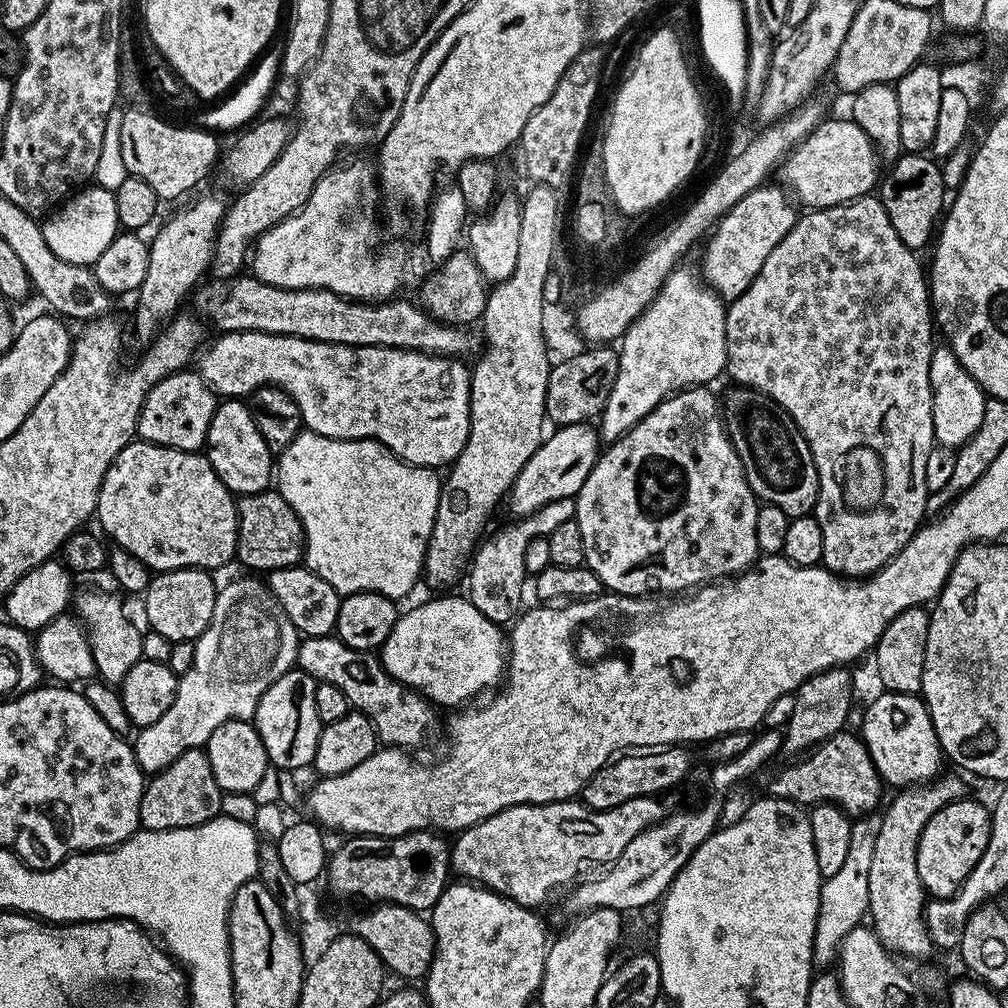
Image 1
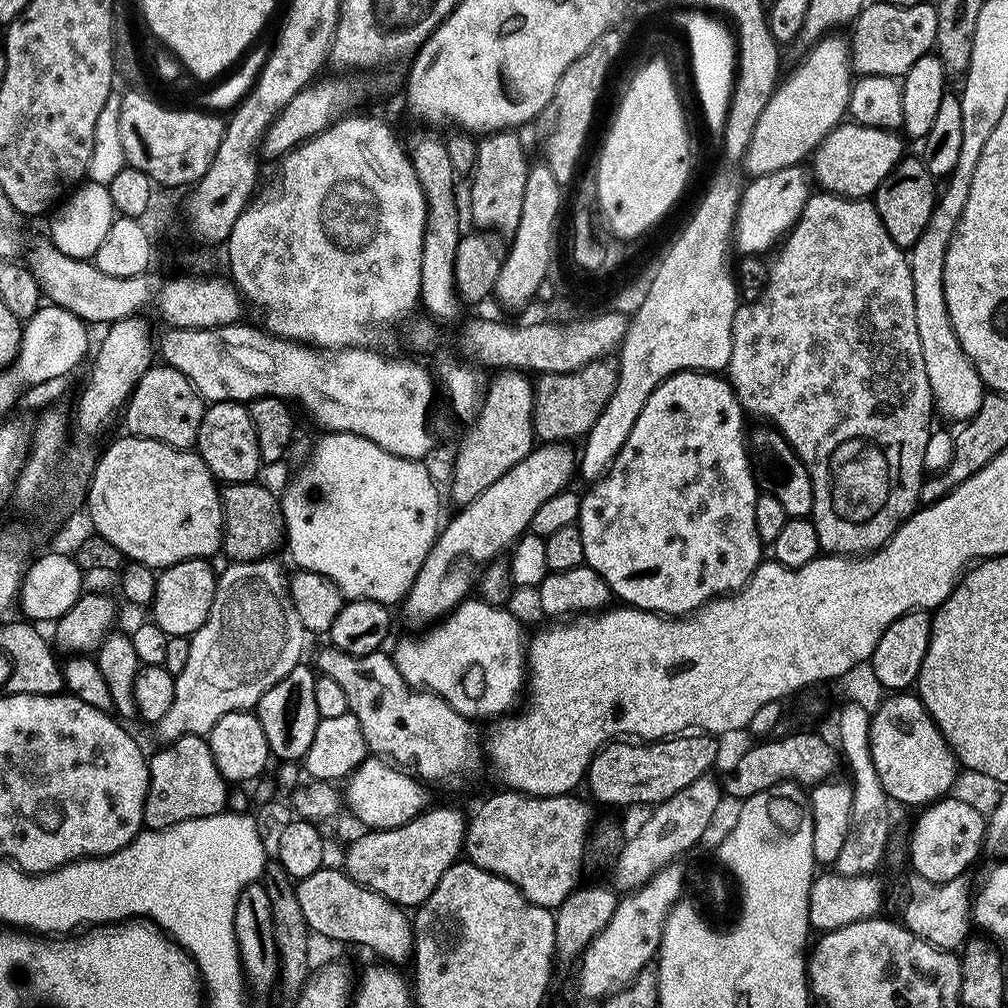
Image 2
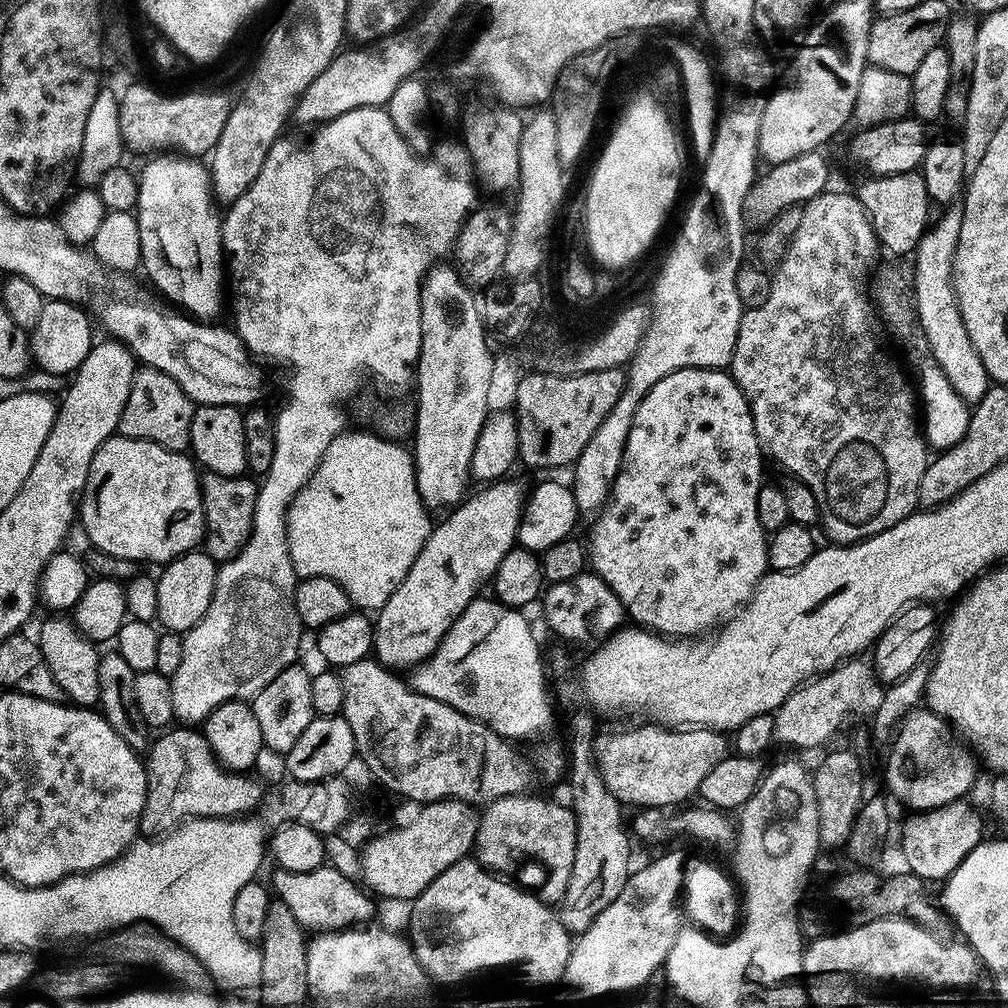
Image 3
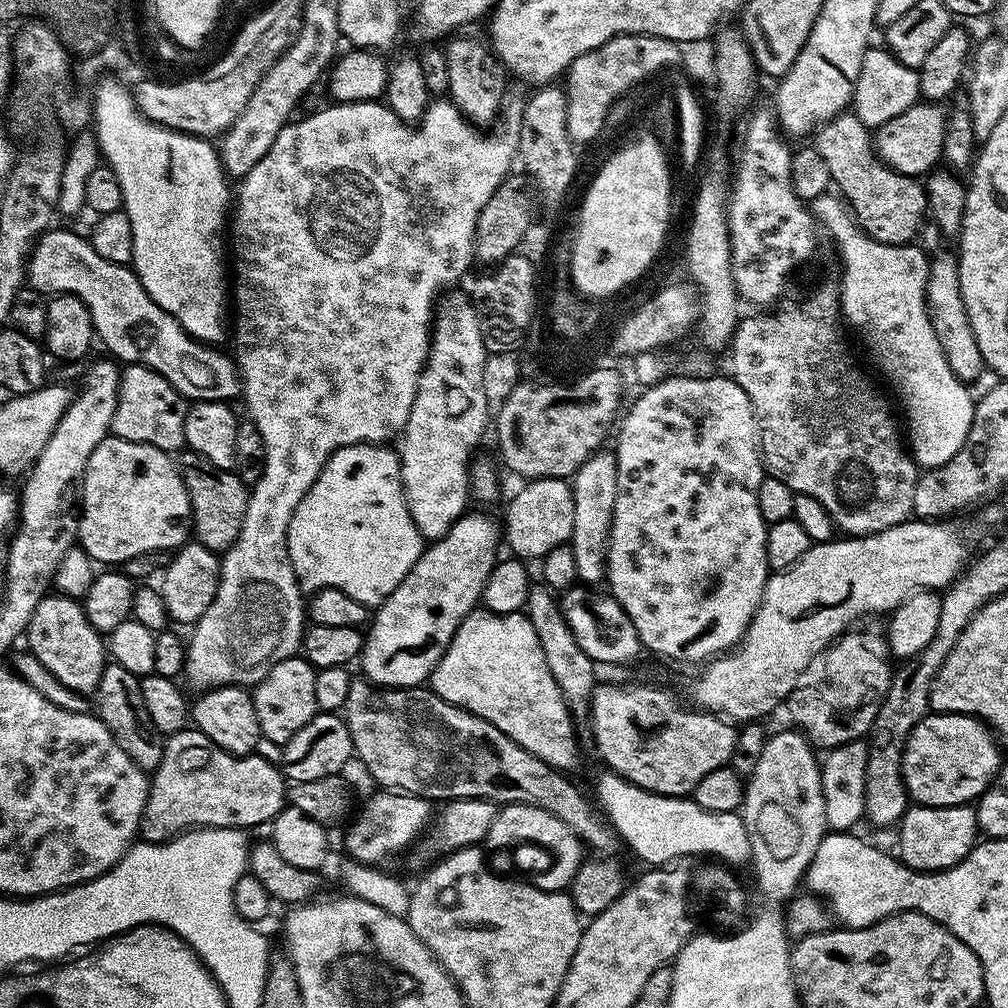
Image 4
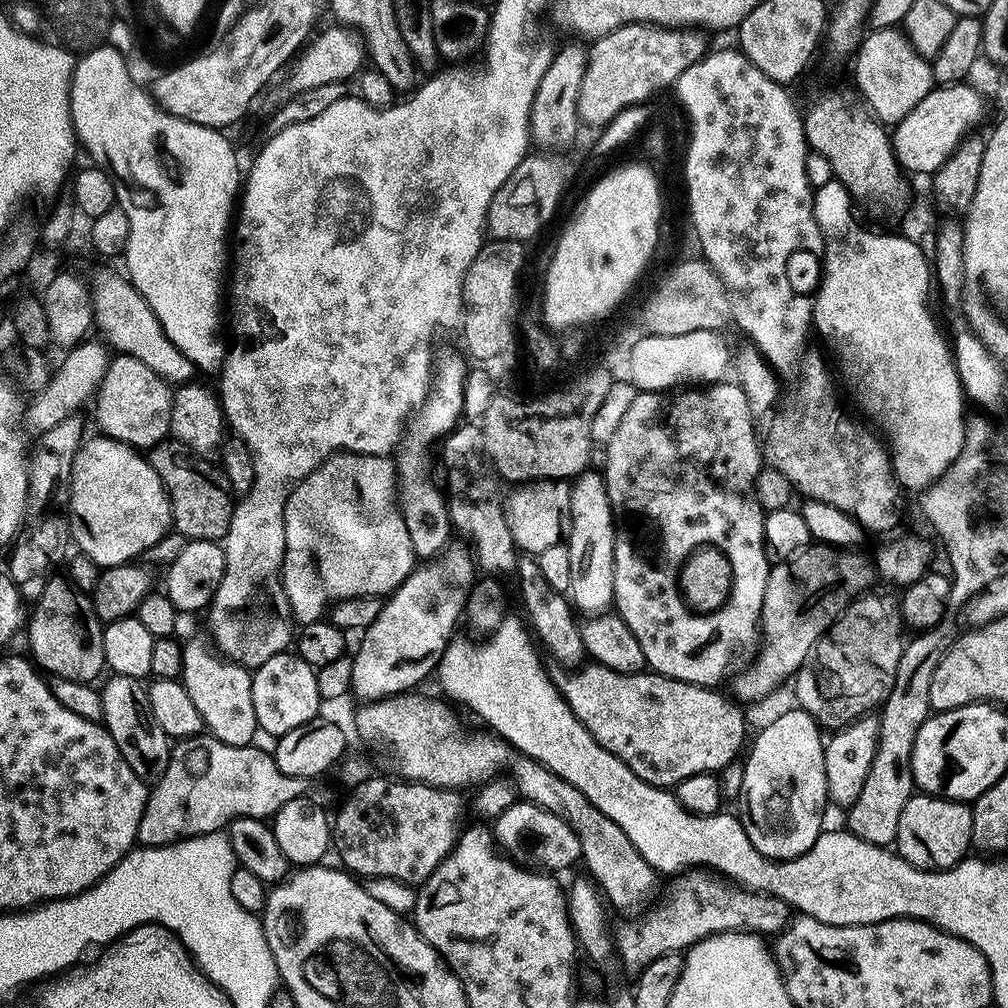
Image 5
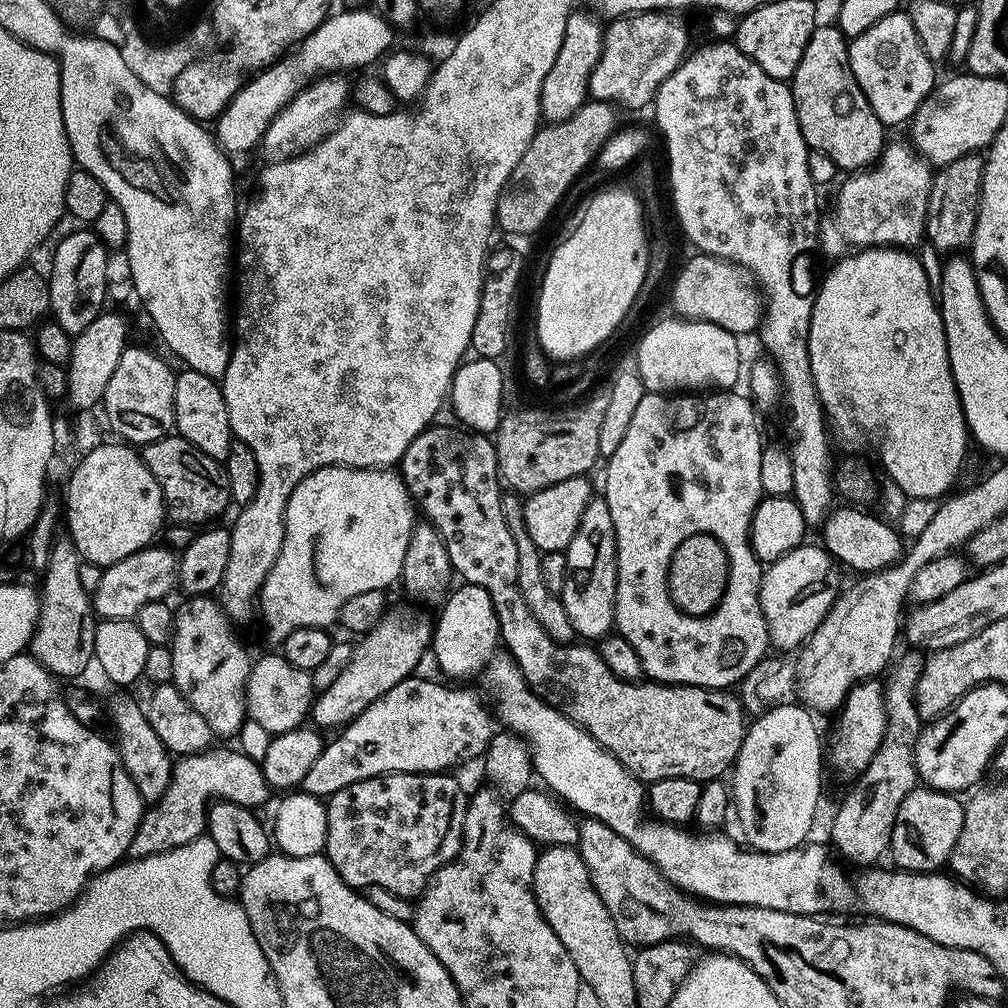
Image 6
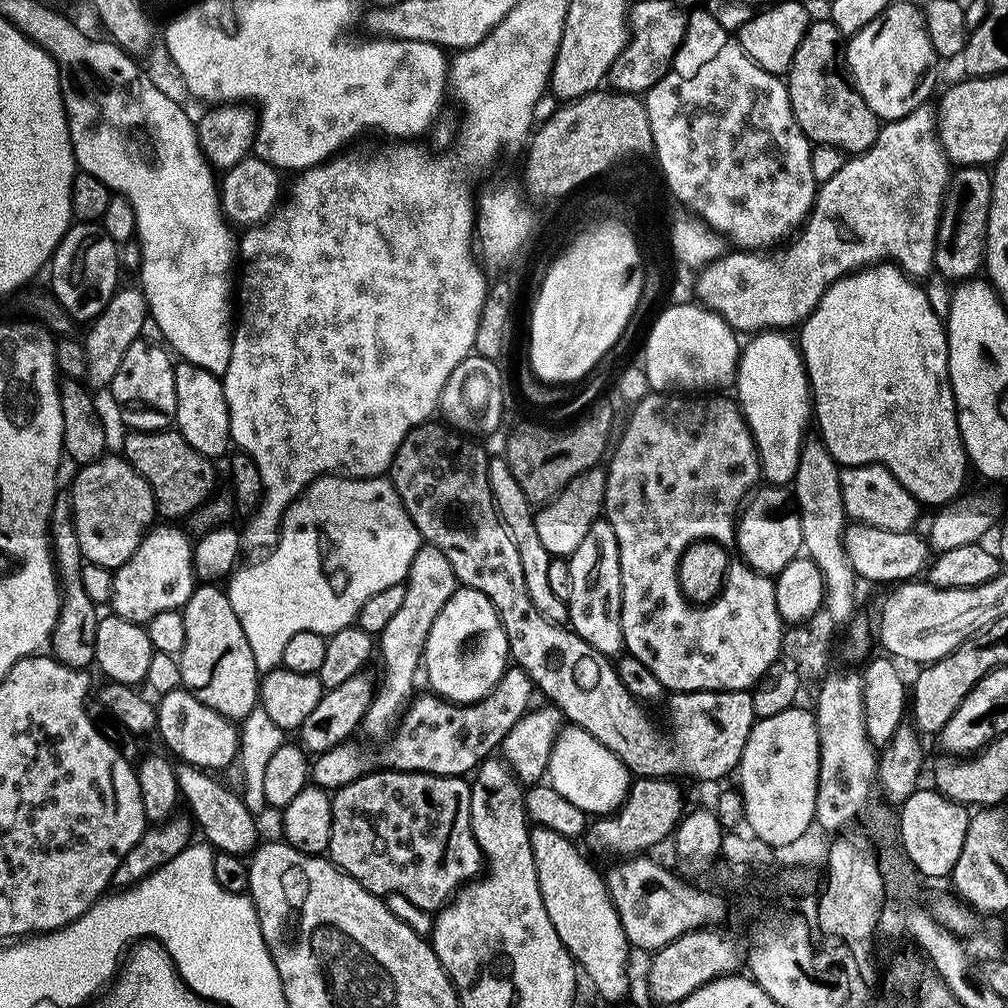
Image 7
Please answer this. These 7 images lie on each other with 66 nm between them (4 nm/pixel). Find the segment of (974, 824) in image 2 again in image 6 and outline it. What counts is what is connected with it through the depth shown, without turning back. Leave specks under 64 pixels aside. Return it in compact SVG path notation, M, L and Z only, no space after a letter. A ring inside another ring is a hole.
M918 786L906 798L902 798L902 806L898 806L898 818L894 818L894 830L892 831L892 847L890 856L897 860L901 869L910 872L927 872L936 874L940 868L949 863L952 851L958 842L958 836L962 834L962 818L964 817L964 804L959 795L951 792L939 792L937 788Z

